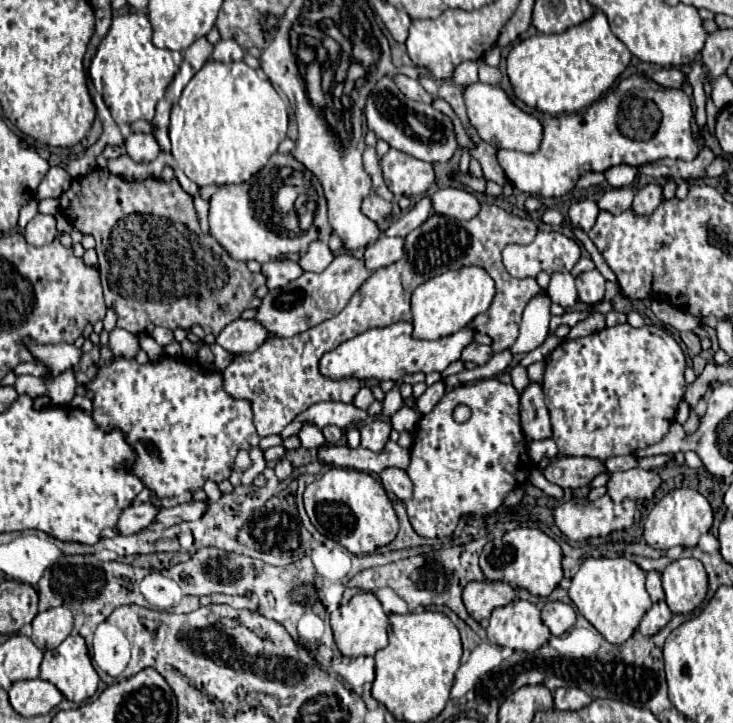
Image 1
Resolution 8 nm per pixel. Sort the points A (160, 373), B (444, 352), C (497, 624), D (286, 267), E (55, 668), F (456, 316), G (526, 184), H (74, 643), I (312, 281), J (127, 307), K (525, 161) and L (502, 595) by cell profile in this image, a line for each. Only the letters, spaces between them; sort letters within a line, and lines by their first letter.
A
B
C
D
E H
F
G K
I
J
L

